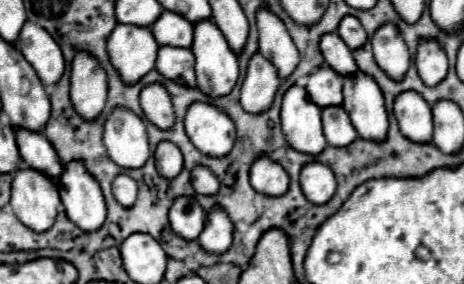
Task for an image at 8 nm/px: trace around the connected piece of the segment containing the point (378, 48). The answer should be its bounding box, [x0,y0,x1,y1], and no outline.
[370,23,410,79]

